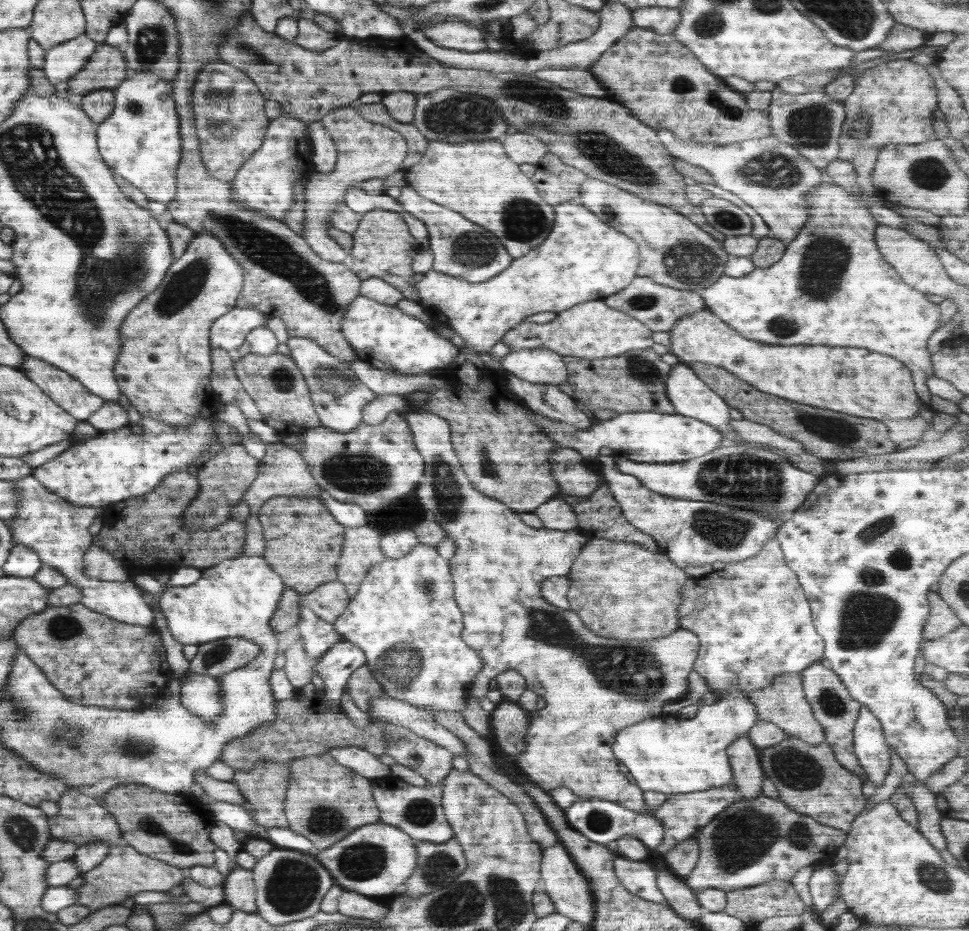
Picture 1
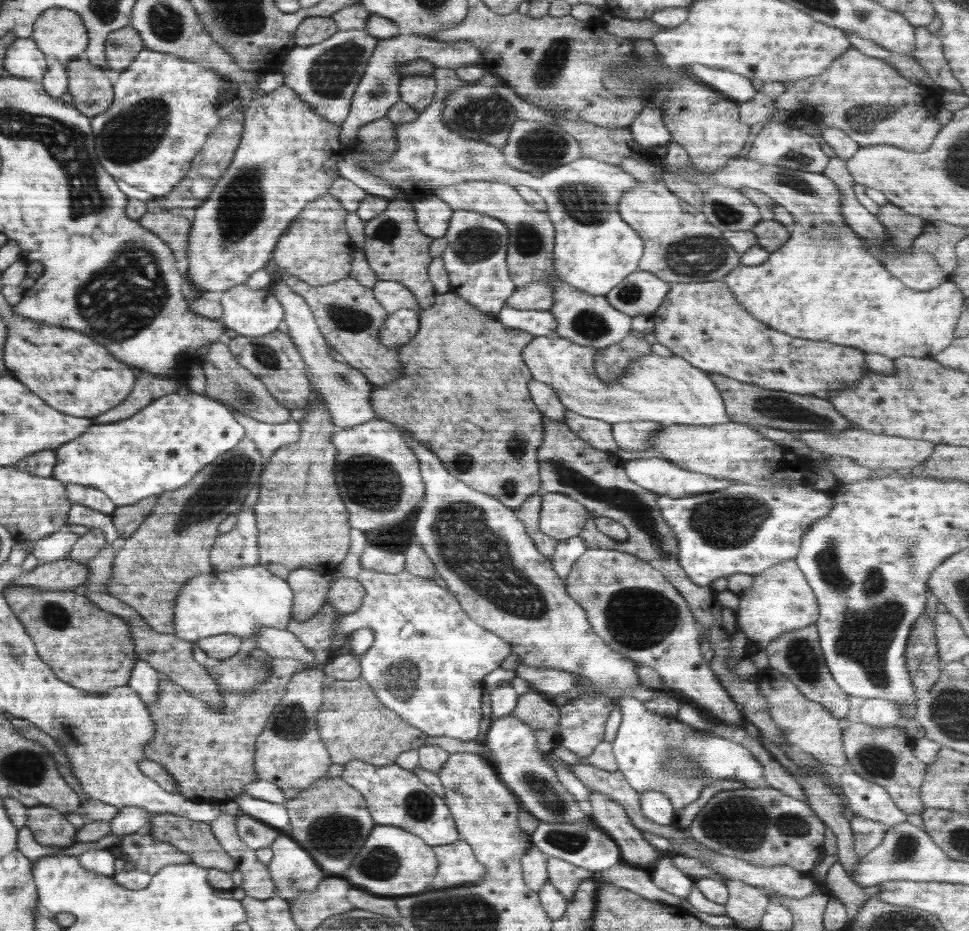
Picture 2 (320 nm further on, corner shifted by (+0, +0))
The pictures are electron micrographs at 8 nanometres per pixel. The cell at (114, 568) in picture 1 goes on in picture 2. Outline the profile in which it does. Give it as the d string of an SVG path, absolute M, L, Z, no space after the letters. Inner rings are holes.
M58 530L35 541L32 554L36 557L38 565L66 558L79 537L80 535L74 532Z

